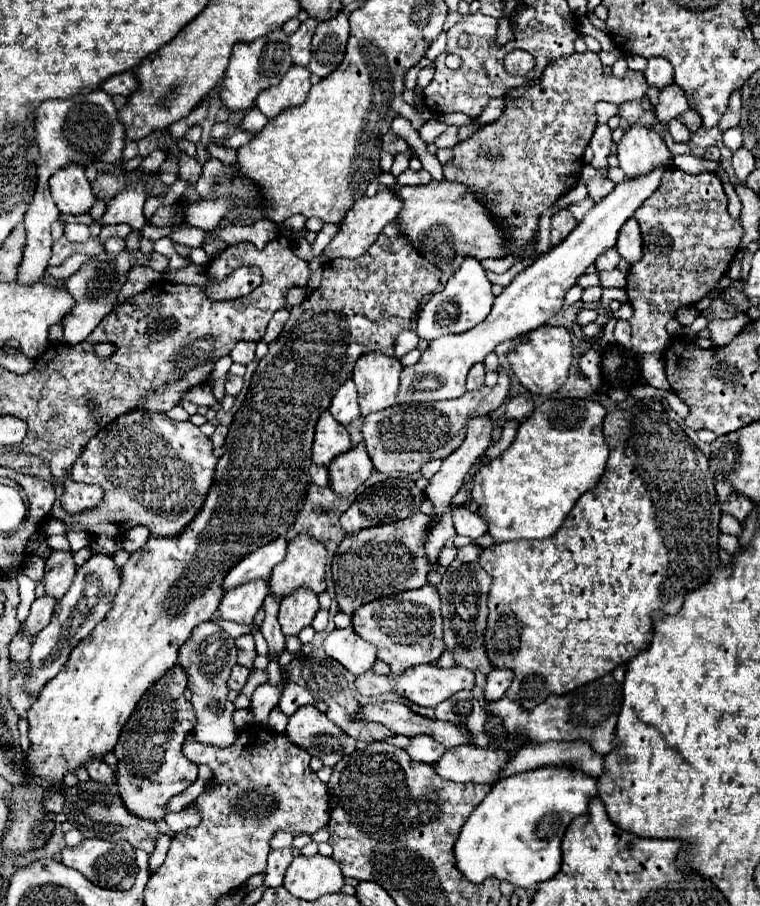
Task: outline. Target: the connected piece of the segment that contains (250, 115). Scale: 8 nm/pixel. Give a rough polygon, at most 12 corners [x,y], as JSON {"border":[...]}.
{"border":[[254,106],[238,128],[256,134],[268,118]]}

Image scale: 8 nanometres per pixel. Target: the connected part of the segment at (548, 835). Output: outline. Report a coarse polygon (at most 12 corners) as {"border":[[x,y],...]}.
{"border":[[570,766],[496,782],[454,846],[460,872],[524,888],[598,780]]}

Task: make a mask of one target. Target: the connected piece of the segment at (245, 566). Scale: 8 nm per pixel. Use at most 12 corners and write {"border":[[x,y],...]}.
{"border":[[286,538],[258,548],[224,578],[224,592],[270,578],[284,560]]}

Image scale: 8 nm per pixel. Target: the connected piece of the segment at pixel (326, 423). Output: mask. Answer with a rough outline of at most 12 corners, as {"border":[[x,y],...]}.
{"border":[[326,410],[316,424],[312,462],[330,464],[352,448],[350,434]]}

